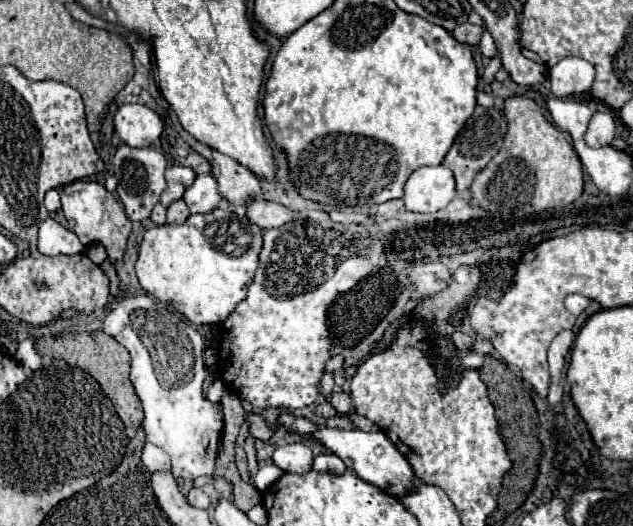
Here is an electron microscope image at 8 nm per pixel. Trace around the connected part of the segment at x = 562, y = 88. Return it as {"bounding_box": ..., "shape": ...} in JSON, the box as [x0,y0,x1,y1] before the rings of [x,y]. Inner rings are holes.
{"bounding_box":[548,56,594,98],"shape":[[[568,56],[548,68],[550,90],[556,98],[588,92],[594,82],[594,66],[578,56]]]}

